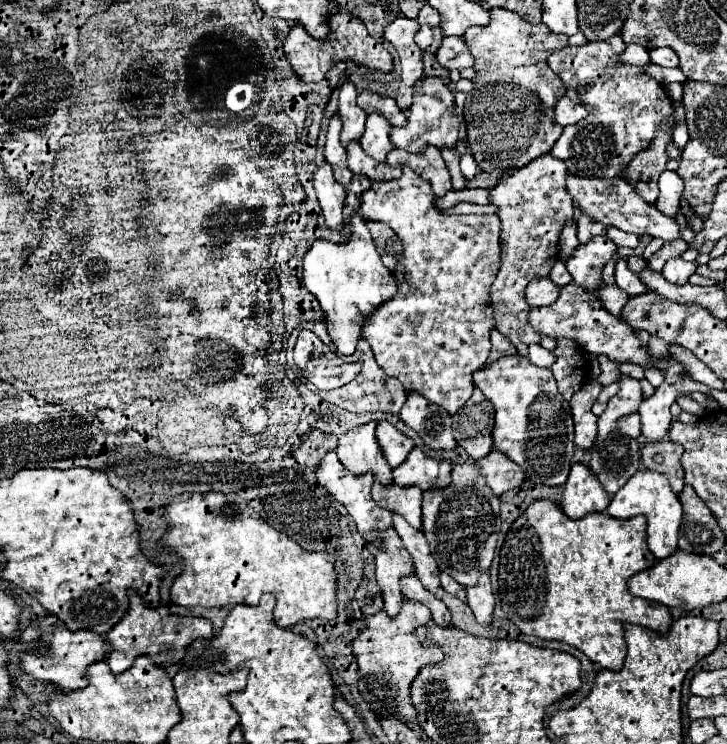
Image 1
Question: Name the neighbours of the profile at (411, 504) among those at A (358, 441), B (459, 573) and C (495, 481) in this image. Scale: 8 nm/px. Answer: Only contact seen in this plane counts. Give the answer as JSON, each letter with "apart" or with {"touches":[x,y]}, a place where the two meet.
{"A":{"touches":[382,484]},"B":{"touches":[421,512]},"C":"apart"}

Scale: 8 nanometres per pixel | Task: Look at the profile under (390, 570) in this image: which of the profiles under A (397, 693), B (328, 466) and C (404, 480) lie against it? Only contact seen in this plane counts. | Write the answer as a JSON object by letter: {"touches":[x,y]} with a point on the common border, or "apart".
{"A":{"touches":[398,611]},"B":{"touches":[381,538]},"C":"apart"}

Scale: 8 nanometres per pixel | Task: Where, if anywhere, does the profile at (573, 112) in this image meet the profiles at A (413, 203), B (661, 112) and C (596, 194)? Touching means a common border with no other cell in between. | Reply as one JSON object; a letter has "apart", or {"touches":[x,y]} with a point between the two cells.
{"A":"apart","B":{"touches":[576,103]},"C":"apart"}

